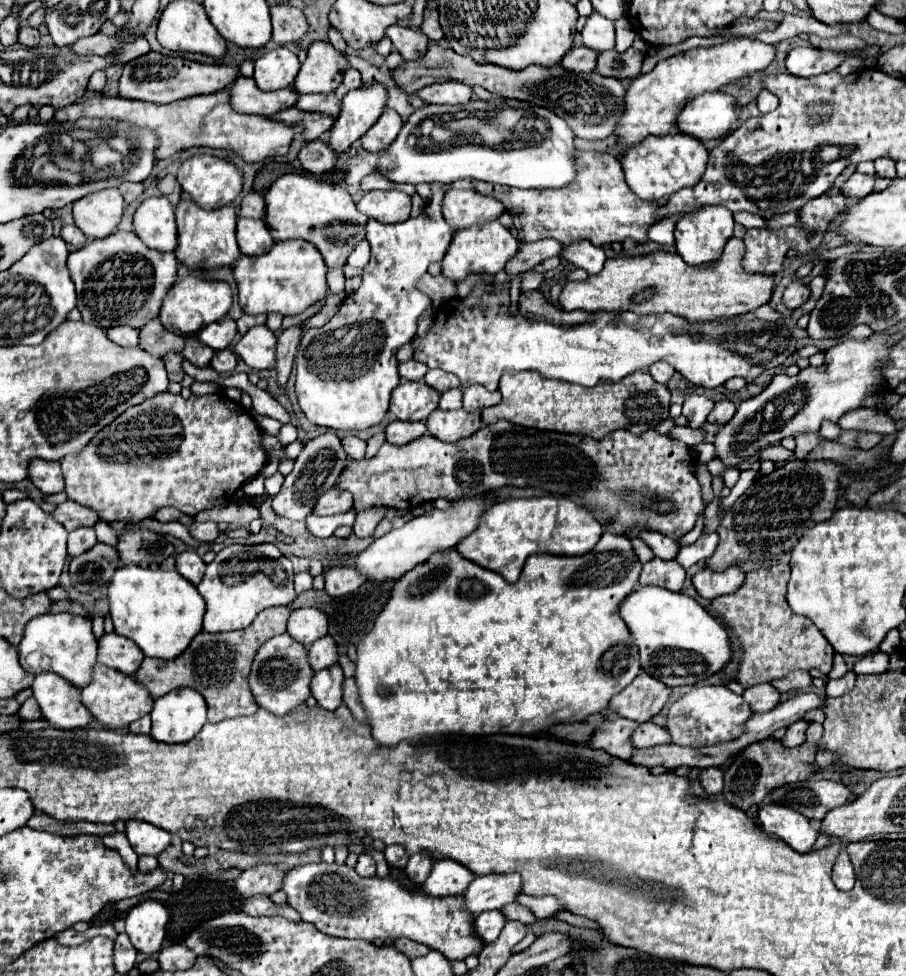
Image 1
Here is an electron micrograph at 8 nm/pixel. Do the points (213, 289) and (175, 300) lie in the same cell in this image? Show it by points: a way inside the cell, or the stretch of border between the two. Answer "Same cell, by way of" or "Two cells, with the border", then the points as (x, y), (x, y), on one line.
Same cell, by way of (194, 293)

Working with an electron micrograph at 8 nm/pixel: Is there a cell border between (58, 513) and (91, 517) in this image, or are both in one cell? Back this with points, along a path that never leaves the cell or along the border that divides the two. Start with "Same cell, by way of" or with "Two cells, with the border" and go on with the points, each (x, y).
Same cell, by way of (75, 515)

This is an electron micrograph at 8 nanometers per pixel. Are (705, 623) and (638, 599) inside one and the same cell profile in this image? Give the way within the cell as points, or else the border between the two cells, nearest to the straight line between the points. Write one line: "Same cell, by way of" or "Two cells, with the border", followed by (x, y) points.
Same cell, by way of (670, 616)

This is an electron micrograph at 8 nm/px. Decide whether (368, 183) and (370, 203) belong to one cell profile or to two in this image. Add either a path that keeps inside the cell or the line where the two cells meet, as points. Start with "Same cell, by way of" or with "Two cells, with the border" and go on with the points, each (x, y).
Two cells, with the border (363, 193), (367, 193), (371, 190), (376, 189), (400, 190), (406, 192), (408, 195), (411, 196)

